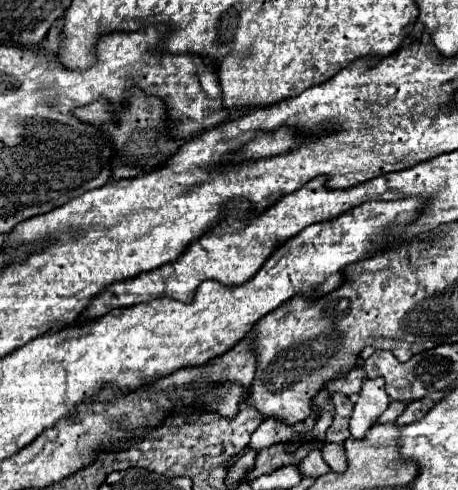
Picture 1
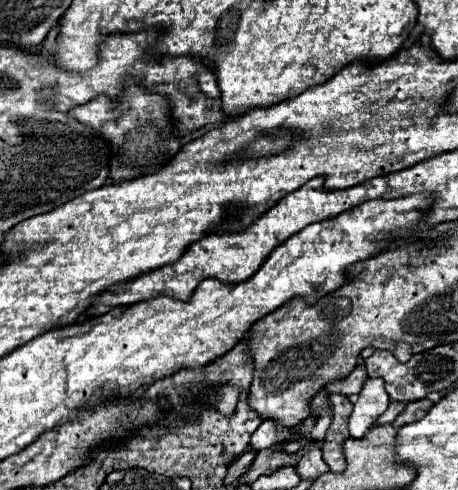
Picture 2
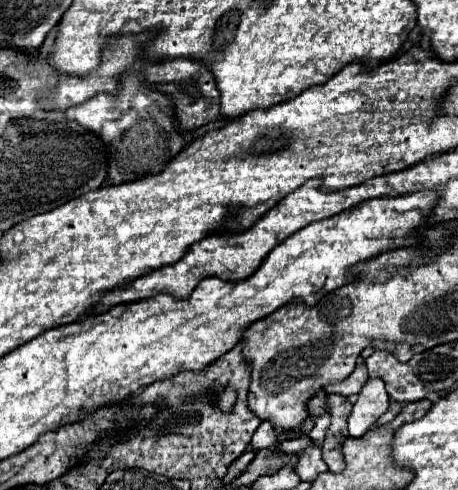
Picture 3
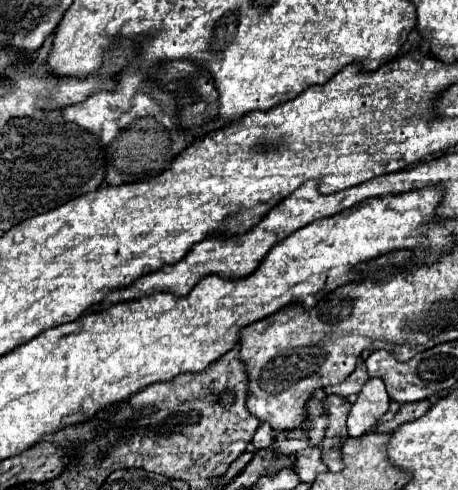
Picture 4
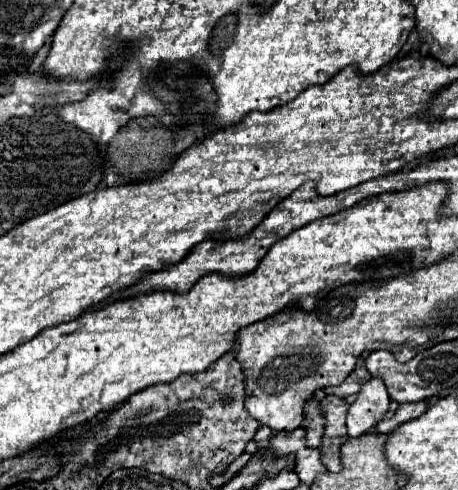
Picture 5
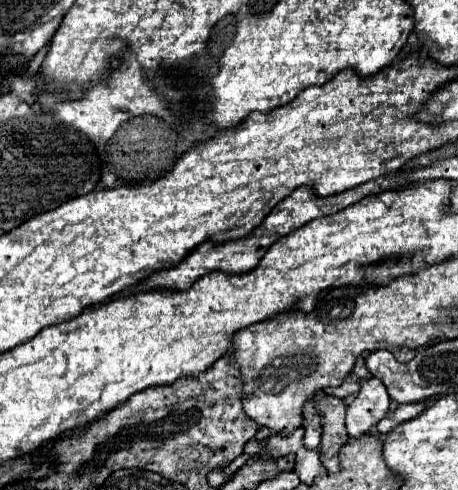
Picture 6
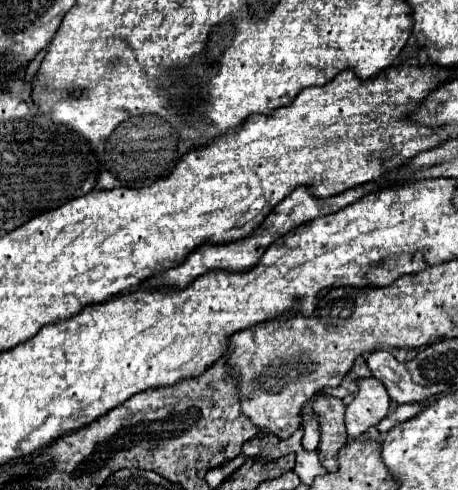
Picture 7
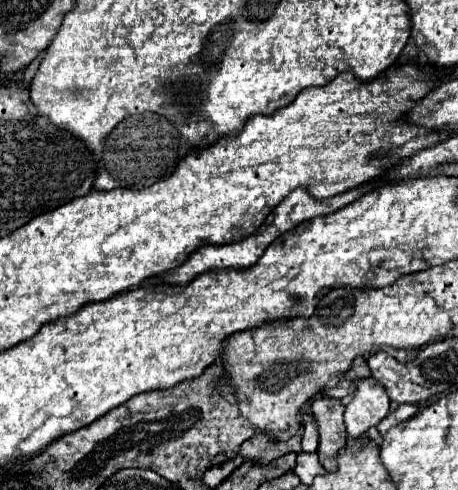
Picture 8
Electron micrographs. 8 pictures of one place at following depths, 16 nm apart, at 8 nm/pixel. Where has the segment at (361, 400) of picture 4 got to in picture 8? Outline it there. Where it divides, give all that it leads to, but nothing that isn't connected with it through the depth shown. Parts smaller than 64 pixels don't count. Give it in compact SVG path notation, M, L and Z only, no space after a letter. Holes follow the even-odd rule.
M374 378L358 380L354 398L344 412L348 436L360 438L364 432L368 432L368 428L378 426L380 420L386 418L388 408L390 408L388 394Z

